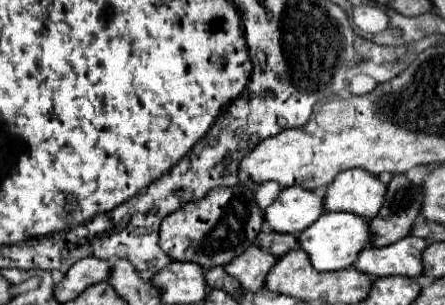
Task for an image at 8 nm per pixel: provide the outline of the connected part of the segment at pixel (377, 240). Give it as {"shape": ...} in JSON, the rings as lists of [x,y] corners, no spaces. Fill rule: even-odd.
{"shape":[[[397,175],[385,193],[379,215],[369,219],[369,247],[385,247],[409,235],[421,211],[421,187],[405,175]]]}

